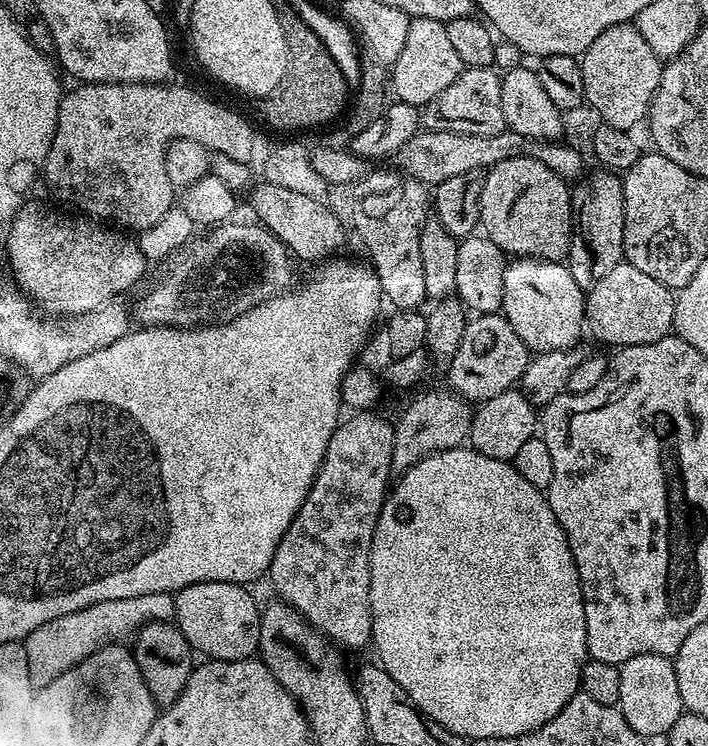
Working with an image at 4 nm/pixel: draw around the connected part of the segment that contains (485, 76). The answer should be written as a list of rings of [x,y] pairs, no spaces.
[[[495,67],[465,68],[428,104],[423,105],[420,122],[425,132],[449,132],[450,134],[498,134],[505,131],[502,118],[501,73]]]

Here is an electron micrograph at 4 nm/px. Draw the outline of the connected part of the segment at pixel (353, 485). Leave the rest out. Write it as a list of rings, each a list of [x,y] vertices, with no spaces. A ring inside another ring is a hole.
[[[375,411],[357,412],[349,415],[343,422],[336,425],[330,438],[330,446],[326,446],[326,454],[322,458],[322,466],[286,534],[282,534],[282,542],[278,542],[278,550],[274,550],[274,558],[270,562],[266,573],[267,579],[272,579],[272,584],[276,587],[276,592],[283,603],[295,608],[317,632],[327,636],[333,645],[341,649],[364,648],[372,644],[372,603],[370,602],[370,578],[372,577],[372,539],[376,533],[376,523],[380,517],[380,512],[384,508],[385,499],[390,491],[390,481],[393,479],[392,455],[394,454],[394,434],[396,433],[393,421],[383,420],[380,416],[375,416]]]

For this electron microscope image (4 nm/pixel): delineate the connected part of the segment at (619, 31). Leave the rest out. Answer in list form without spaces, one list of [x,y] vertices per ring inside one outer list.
[[[635,23],[615,24],[602,30],[602,34],[598,34],[598,38],[594,38],[594,42],[590,42],[590,46],[579,57],[579,62],[587,107],[592,107],[601,116],[599,119],[603,123],[626,129],[634,122],[647,117],[648,108],[654,98],[654,90],[660,81],[662,62],[654,54],[654,50],[646,46],[646,38],[642,38]]]

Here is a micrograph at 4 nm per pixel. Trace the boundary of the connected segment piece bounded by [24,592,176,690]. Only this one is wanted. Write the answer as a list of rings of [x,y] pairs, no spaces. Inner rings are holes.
[[[155,592],[142,594],[138,598],[118,598],[110,602],[91,604],[82,610],[74,610],[74,614],[66,614],[62,618],[54,618],[38,626],[38,630],[30,633],[24,644],[33,689],[46,687],[54,678],[58,678],[75,664],[81,664],[87,656],[98,649],[124,642],[128,635],[129,639],[149,622],[171,621],[175,611],[173,593]]]

